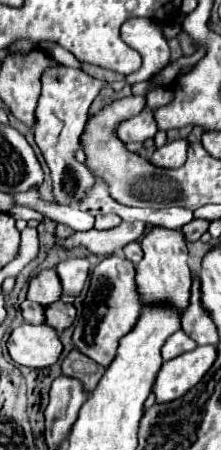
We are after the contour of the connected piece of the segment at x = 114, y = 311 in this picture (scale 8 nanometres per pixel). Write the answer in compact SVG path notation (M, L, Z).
M108 256L94 268L90 276L90 290L84 300L82 316L76 322L72 342L82 354L104 368L112 364L120 338L134 328L142 310L140 296L134 284L134 274L134 264L130 264L130 260L122 256Z

